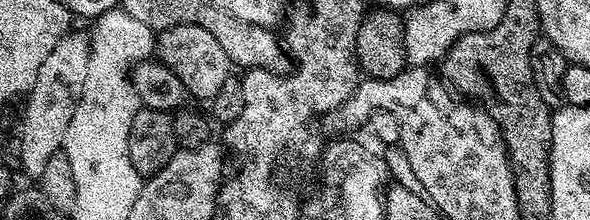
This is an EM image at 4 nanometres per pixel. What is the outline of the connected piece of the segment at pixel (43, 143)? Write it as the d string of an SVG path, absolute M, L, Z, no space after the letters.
M66 33L59 44L51 48L47 60L43 60L39 67L35 84L24 99L25 111L21 114L21 127L17 130L17 150L21 153L21 166L26 176L33 180L40 179L43 168L47 168L47 160L51 160L51 156L64 147L67 124L71 124L77 99L81 96L81 87L85 84L89 59L88 39L84 33L73 33Z

